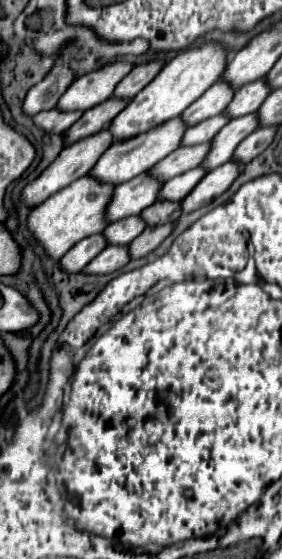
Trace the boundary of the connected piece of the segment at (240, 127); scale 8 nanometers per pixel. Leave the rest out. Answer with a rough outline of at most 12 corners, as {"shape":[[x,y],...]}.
{"shape":[[258,113],[232,119],[212,139],[202,167],[216,169],[258,129]]}

